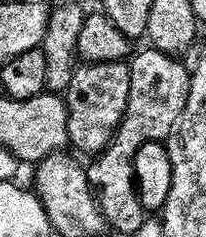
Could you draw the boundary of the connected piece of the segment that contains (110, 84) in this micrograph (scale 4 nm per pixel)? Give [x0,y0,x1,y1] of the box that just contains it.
[64,60,130,158]

